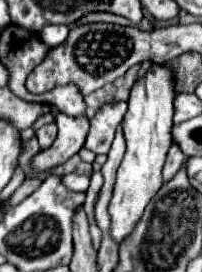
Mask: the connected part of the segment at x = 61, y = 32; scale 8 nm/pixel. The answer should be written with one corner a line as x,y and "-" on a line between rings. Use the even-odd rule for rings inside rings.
45,25
37,35
41,35
39,39
45,43
45,45
57,45
57,43
63,43
67,39
67,33
69,33
69,27
65,25

